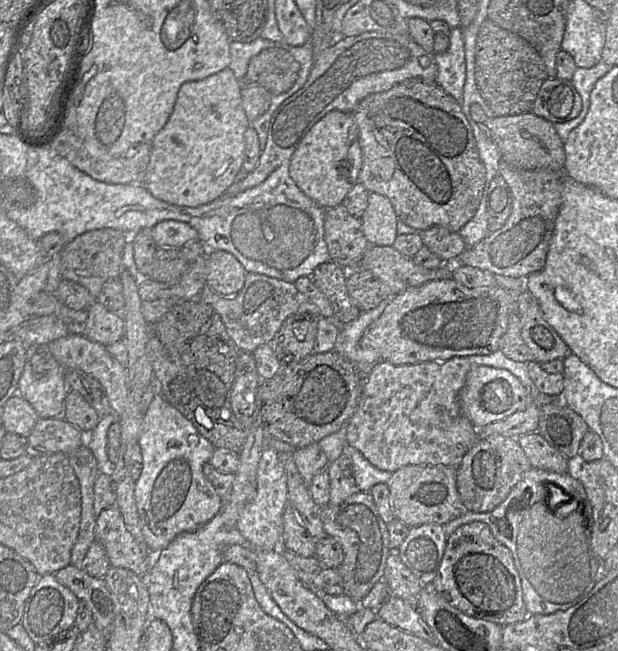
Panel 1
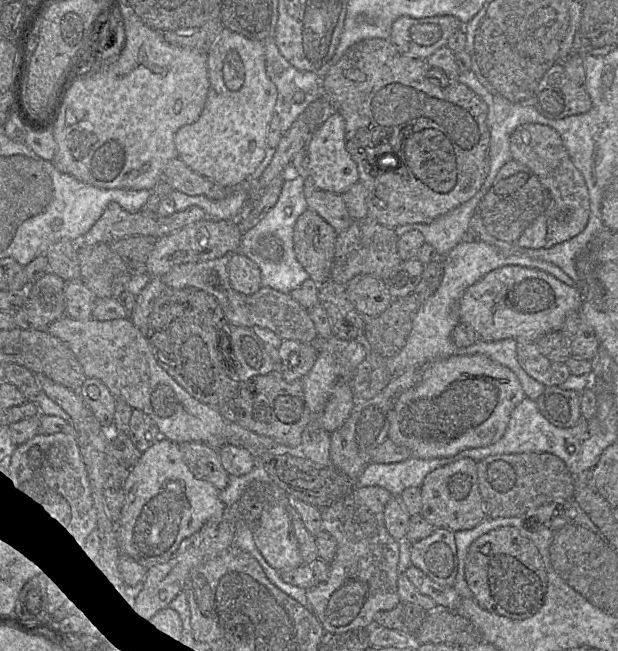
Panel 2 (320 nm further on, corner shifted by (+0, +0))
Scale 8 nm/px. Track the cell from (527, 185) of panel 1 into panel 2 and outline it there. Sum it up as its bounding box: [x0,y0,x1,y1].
[510,125,590,249]

